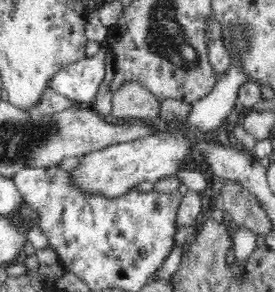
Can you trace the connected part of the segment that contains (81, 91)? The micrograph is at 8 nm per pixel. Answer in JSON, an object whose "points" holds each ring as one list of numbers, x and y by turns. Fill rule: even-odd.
{"points":[[101,47,92,57,62,67,48,83,52,90,78,103,94,103,98,88,104,79,104,66,107,51]]}

